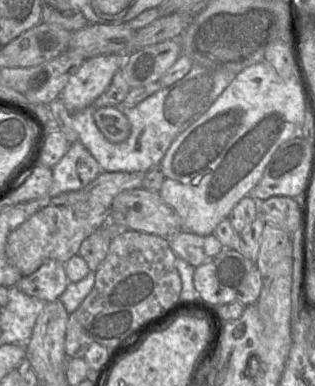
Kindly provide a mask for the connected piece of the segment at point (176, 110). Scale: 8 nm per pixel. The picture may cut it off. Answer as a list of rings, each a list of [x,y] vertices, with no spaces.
[[[194,65],[190,72],[171,86],[156,92],[131,108],[121,108],[128,118],[131,126],[129,137],[120,143],[109,141],[100,131],[94,120],[94,112],[98,109],[92,103],[86,108],[71,112],[74,129],[78,133],[79,141],[88,149],[99,163],[101,170],[106,172],[147,172],[152,168],[159,167],[168,148],[174,139],[187,129],[193,122],[200,118],[222,94],[222,92],[235,79],[237,73],[228,70],[214,70],[203,66]]]

